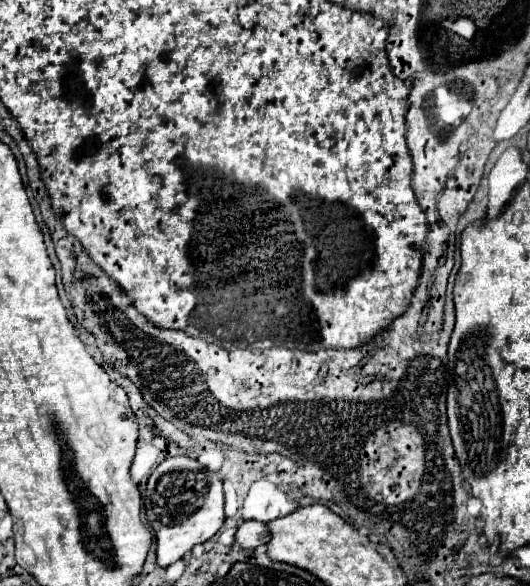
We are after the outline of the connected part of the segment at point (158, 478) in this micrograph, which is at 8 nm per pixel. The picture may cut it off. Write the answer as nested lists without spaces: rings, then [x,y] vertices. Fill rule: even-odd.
[[[188,456],[168,458],[148,478],[144,508],[156,534],[156,564],[166,568],[182,560],[192,546],[210,540],[224,524],[222,482],[214,472],[200,468],[200,464]]]

